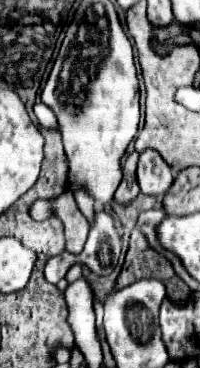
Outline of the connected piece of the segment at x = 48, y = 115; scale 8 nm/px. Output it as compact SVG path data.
M36 102L34 107L34 114L38 118L38 124L46 130L58 130L58 120L56 114L42 102Z

